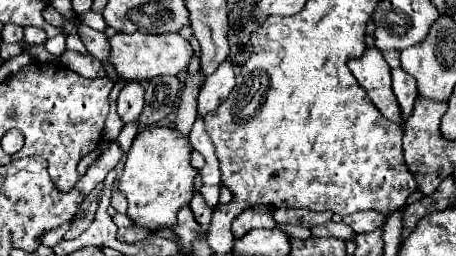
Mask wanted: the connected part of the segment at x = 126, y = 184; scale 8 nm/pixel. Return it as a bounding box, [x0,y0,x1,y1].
[118,127,198,231]

